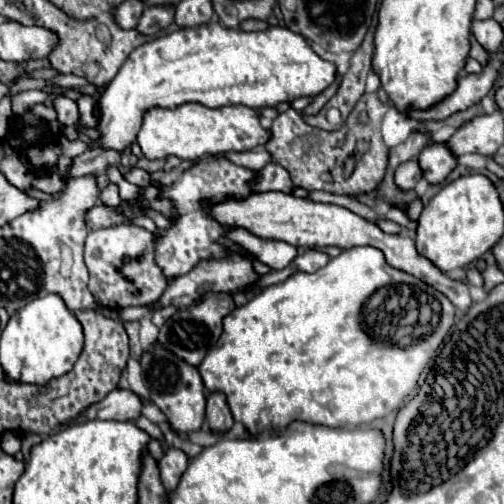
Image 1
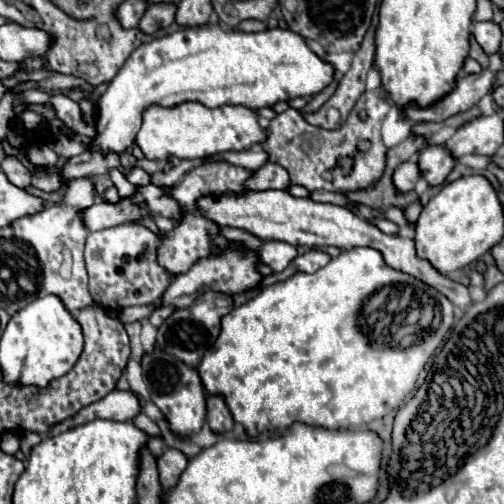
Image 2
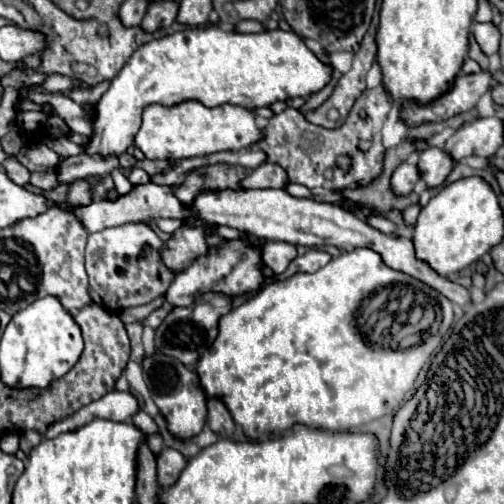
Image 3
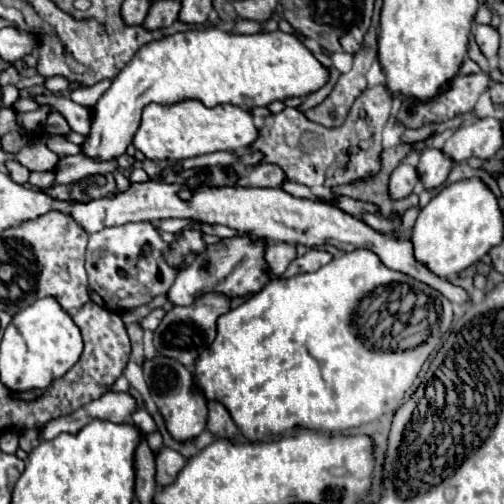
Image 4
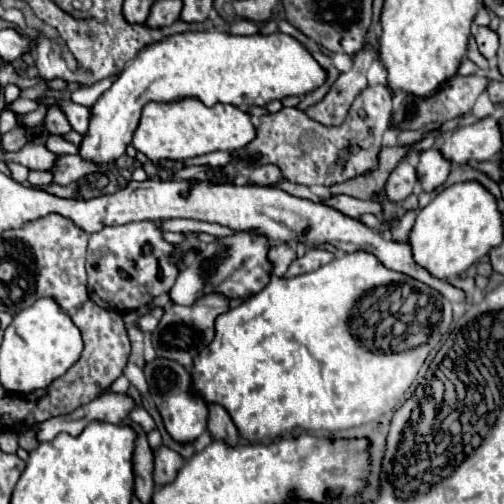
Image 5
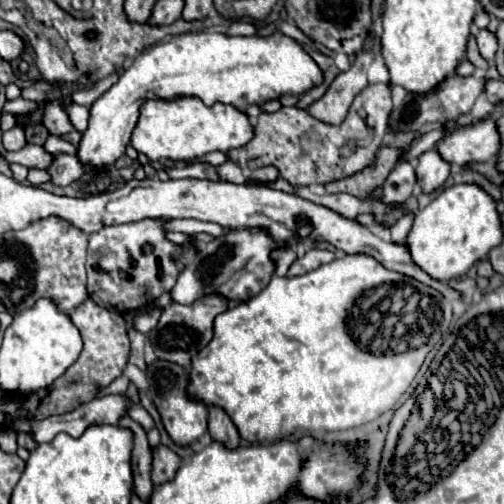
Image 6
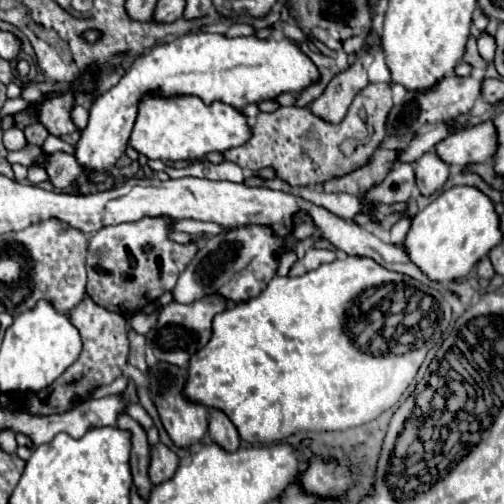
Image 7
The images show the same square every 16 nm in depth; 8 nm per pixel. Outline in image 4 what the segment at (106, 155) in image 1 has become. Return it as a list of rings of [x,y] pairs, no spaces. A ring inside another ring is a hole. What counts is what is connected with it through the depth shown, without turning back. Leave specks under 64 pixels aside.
[[[84,154],[60,158],[56,166],[56,182],[58,184],[72,184],[86,176],[106,176],[118,168],[118,160],[98,160]]]

